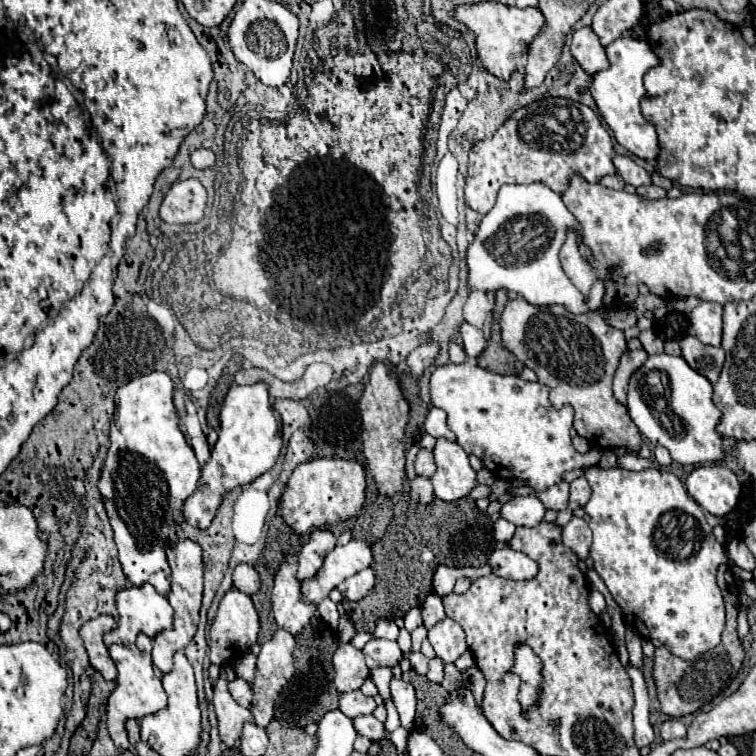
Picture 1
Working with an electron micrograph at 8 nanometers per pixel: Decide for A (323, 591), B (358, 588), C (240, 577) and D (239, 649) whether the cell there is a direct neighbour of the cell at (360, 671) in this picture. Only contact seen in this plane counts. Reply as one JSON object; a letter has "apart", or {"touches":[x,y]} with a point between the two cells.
{"A":"apart","B":"apart","C":"apart","D":"apart"}

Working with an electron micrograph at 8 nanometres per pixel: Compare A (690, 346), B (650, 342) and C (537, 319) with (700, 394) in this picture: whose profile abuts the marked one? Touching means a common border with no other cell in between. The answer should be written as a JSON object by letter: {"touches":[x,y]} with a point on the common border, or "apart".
{"A":{"touches":[696,370]},"B":{"touches":[655,354]},"C":{"touches":[634,423]}}

